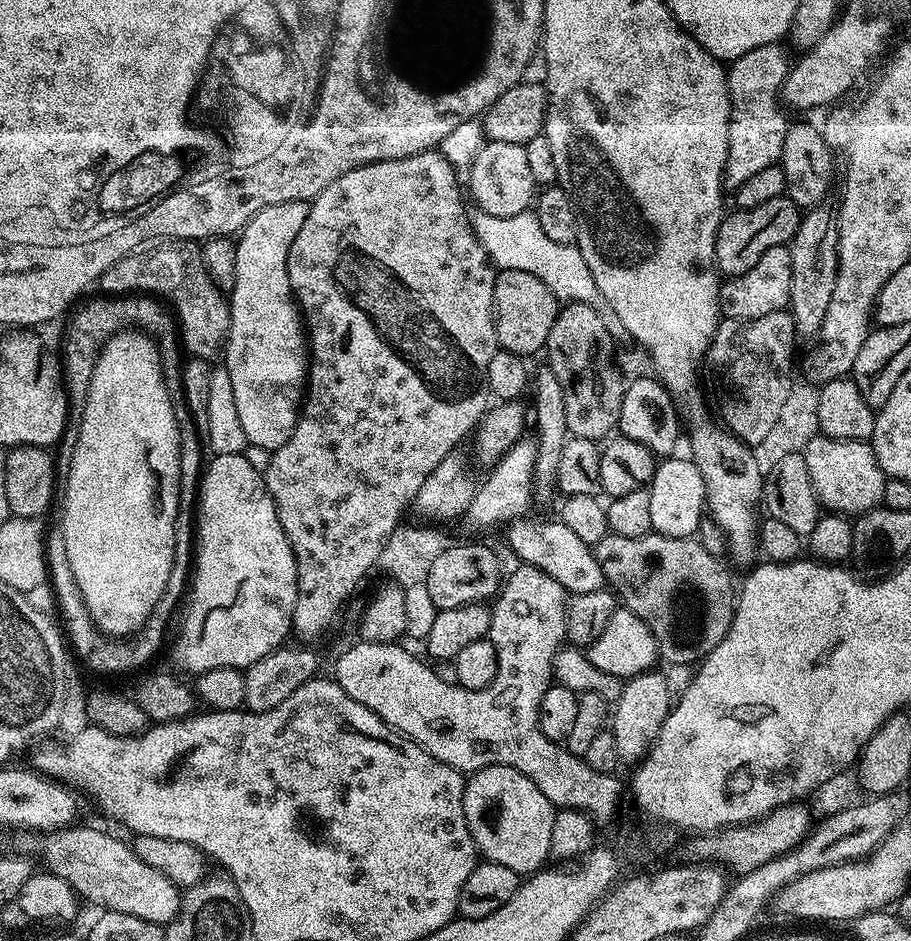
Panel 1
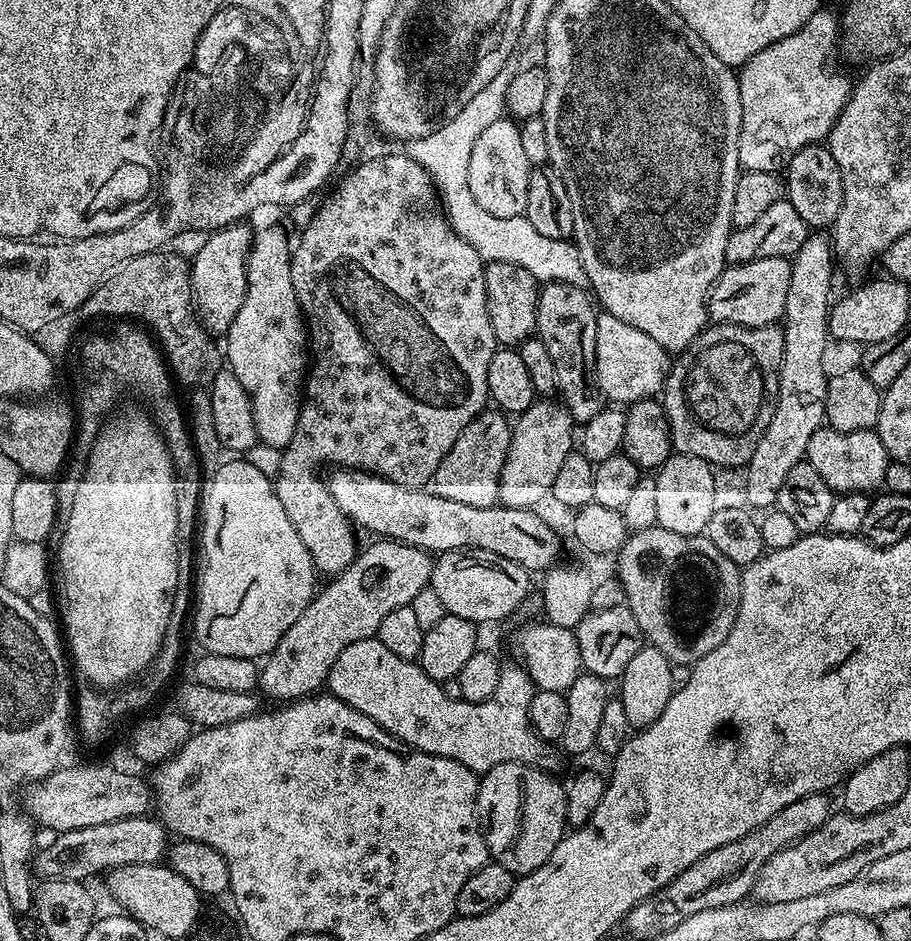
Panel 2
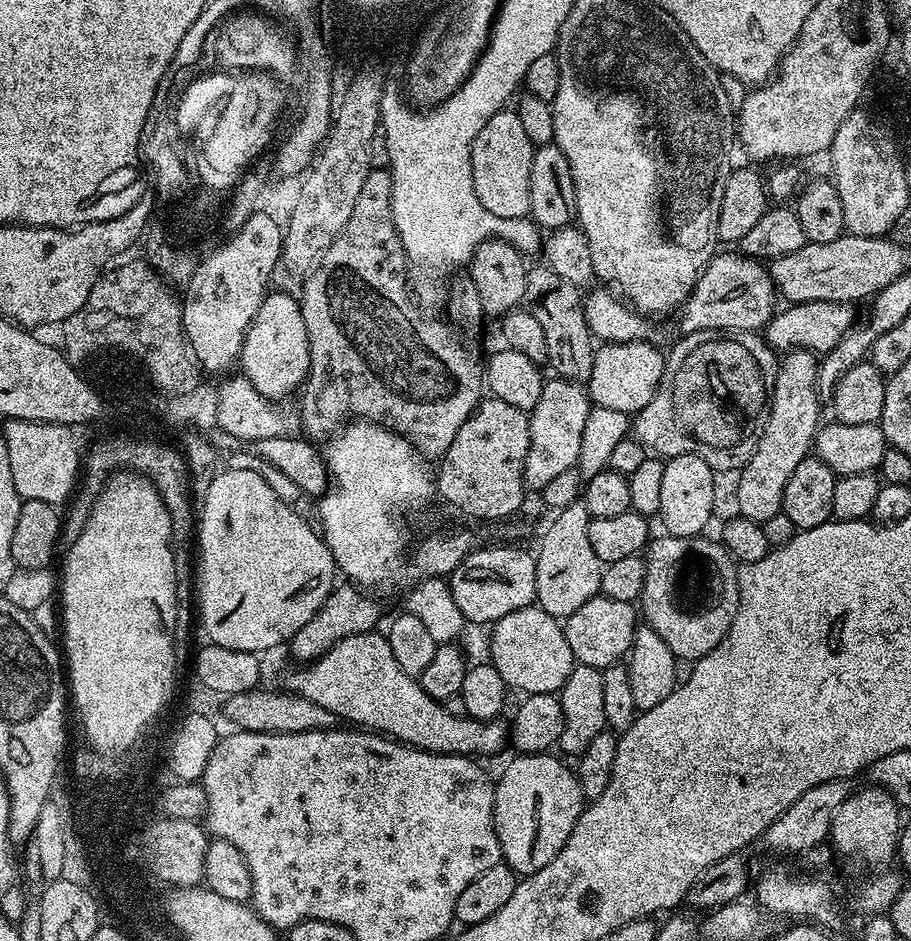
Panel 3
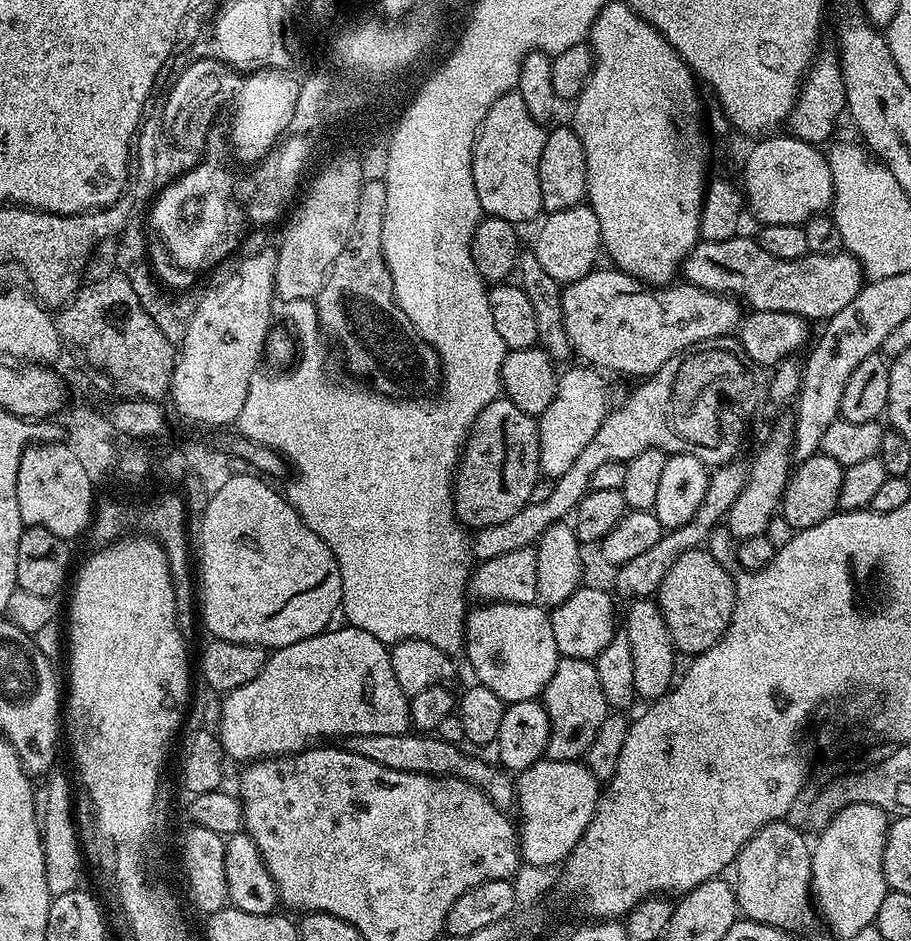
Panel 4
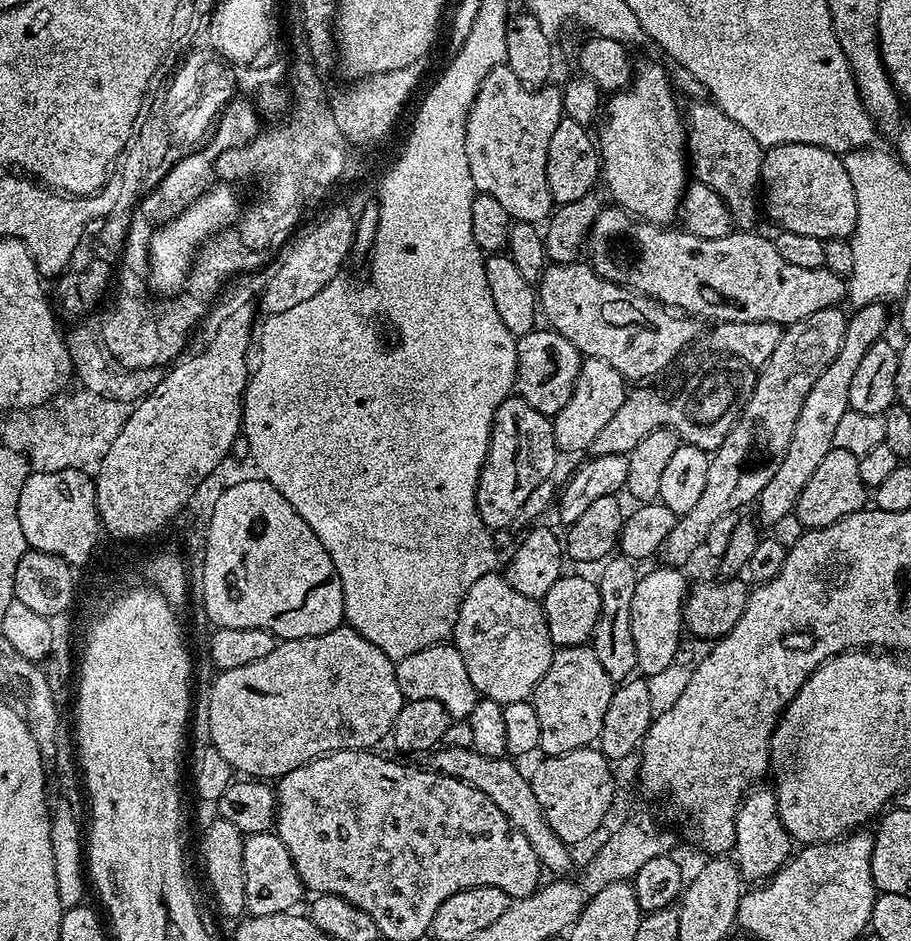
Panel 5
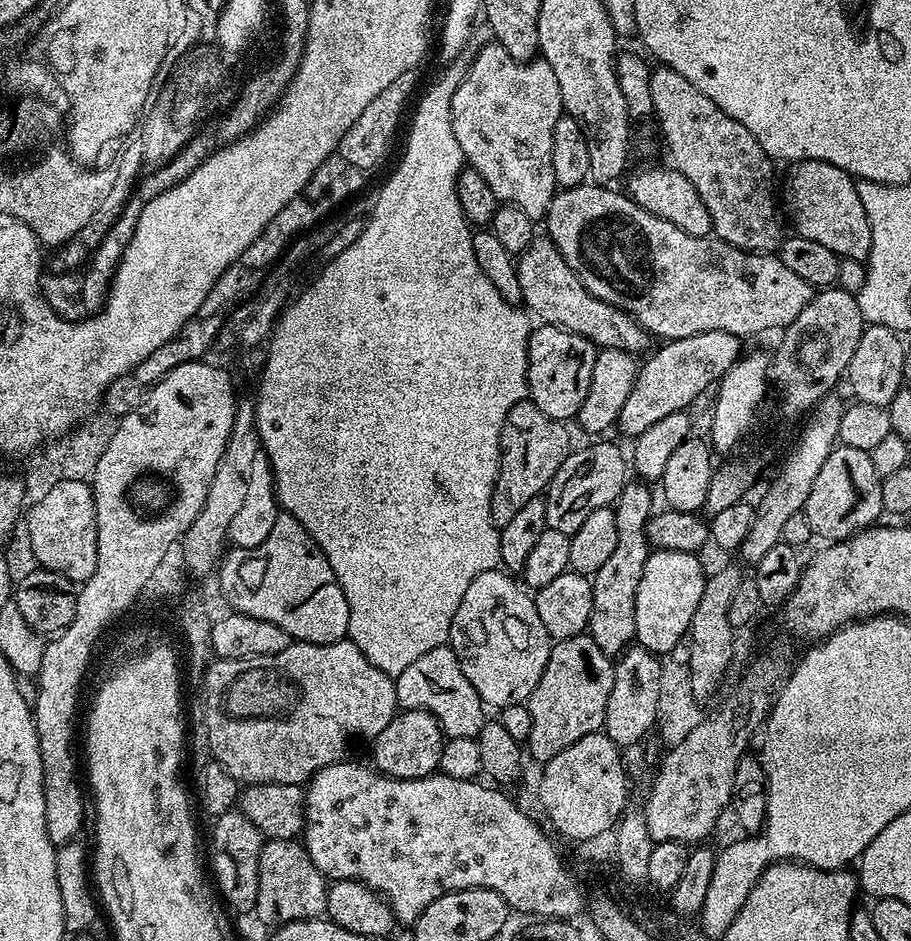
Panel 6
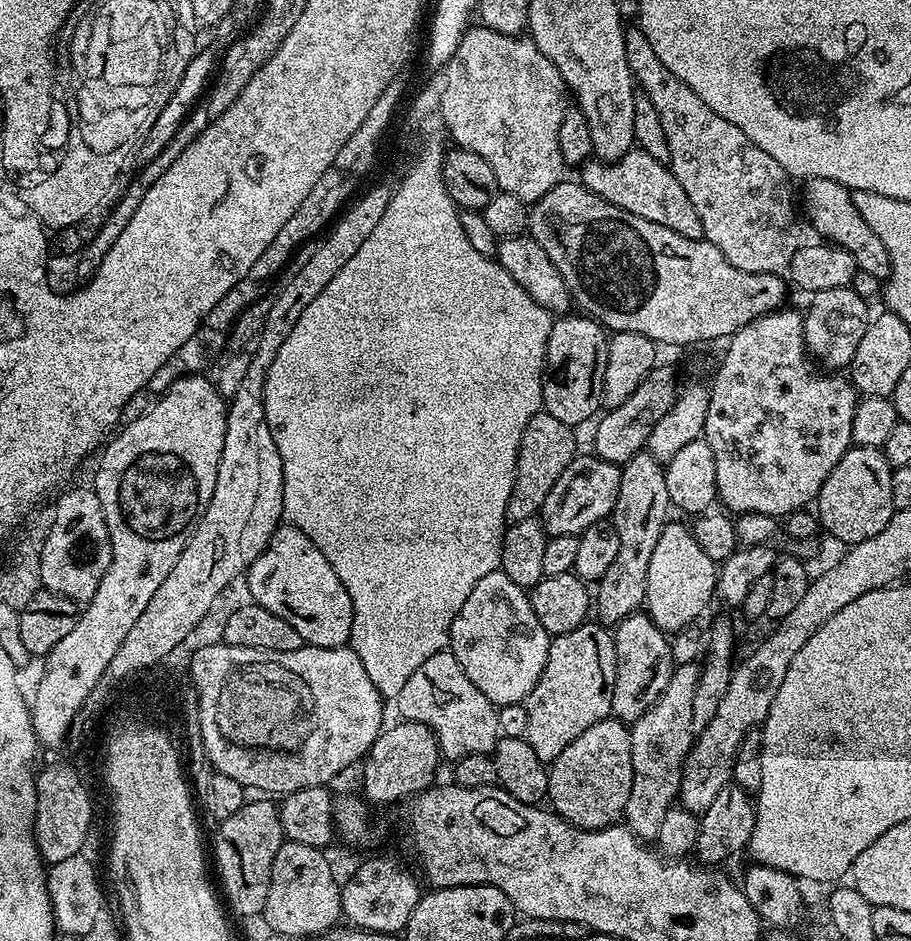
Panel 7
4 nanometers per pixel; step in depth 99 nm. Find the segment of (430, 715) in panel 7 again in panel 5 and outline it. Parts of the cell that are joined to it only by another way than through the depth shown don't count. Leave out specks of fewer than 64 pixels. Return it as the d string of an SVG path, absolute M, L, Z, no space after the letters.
M441 642L414 650L414 654L406 654L406 658L395 661L395 666L398 686L405 701L442 702L453 721L467 721L470 710L474 710L476 705L478 693L474 682L470 682L470 674L466 674L466 662L462 662L462 654L458 654L455 643Z

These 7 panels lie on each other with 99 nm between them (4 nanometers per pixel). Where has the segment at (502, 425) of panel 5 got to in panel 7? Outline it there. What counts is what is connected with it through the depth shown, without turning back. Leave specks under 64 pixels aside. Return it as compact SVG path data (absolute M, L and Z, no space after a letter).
M541 410L530 418L526 430L520 436L520 449L516 459L516 477L510 494L510 502L504 511L508 524L522 522L526 518L536 516L546 502L546 494L550 494L550 486L558 482L558 474L570 466L570 462L578 455L576 436L569 425L558 422L549 412Z

